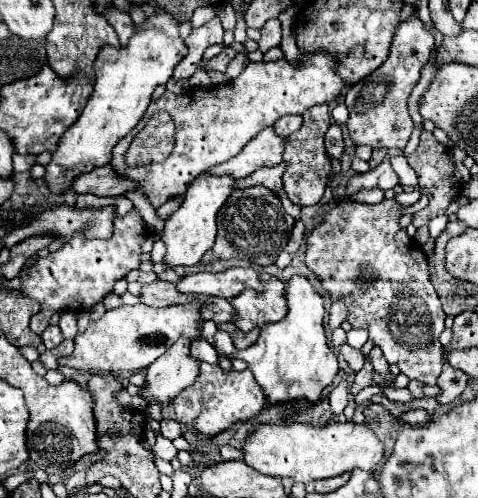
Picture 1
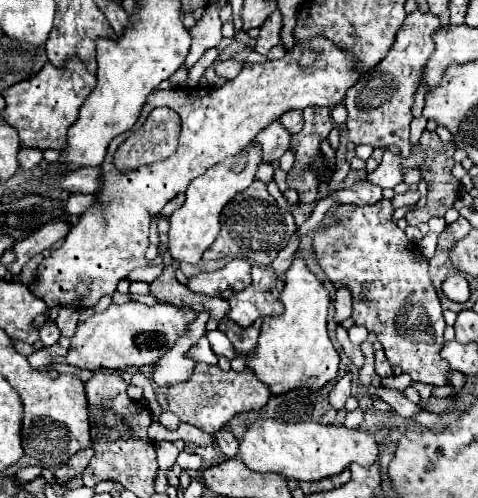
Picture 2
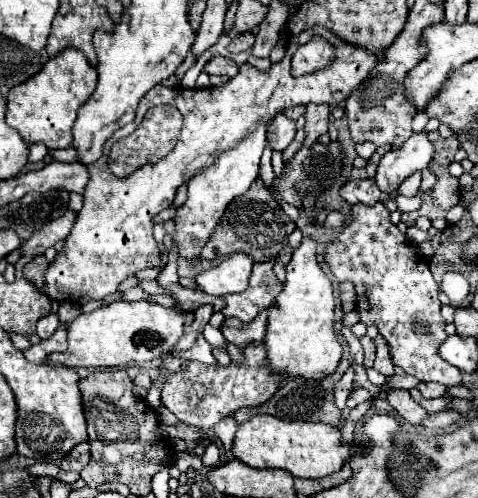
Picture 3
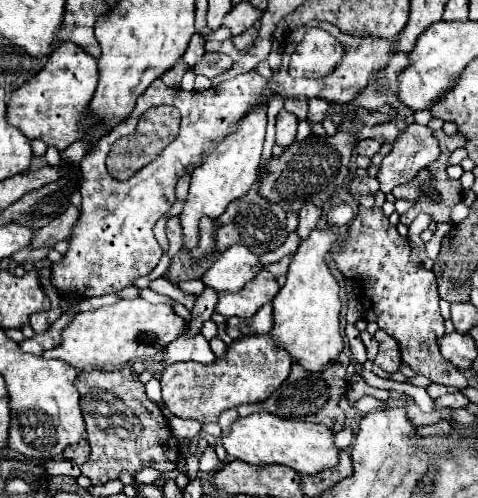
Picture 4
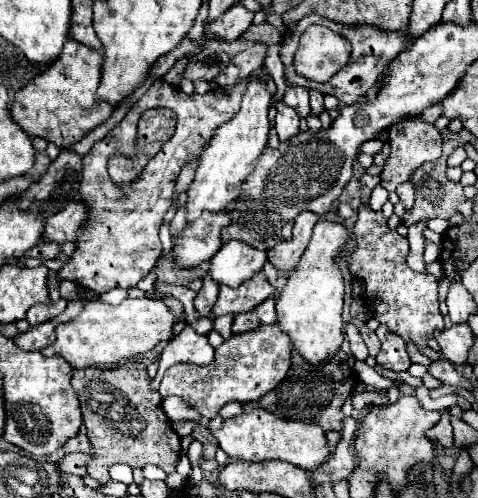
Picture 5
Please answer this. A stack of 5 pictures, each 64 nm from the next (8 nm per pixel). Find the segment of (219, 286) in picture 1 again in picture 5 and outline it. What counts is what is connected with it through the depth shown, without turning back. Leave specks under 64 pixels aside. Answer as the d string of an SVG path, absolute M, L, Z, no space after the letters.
M232 240L224 244L218 254L210 260L208 276L216 280L218 286L238 288L242 282L252 278L262 270L266 262L266 252L260 252L248 244Z

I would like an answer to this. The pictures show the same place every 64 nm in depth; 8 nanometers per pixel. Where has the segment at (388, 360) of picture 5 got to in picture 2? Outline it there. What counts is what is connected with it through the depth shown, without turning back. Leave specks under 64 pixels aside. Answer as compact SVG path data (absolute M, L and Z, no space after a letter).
M374 342L374 354L376 354L376 374L378 376L392 376L392 366L388 364L380 342Z

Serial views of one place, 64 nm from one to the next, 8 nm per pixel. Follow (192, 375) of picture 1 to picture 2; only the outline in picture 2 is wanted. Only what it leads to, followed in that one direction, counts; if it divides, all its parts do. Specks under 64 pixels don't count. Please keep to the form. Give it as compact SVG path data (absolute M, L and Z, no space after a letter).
M200 312L198 318L190 324L190 332L176 340L176 344L154 364L152 370L152 380L158 390L170 388L172 384L180 384L192 376L194 362L190 358L184 358L186 352L190 350L196 340L200 340L206 334L206 322L208 322L208 312Z

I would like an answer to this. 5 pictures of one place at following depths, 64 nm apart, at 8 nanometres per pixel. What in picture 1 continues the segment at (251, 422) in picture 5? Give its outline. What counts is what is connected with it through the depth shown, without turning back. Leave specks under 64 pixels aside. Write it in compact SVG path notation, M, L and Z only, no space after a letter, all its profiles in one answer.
M332 422L324 428L312 428L306 424L262 424L244 446L244 462L258 470L260 474L282 478L288 476L294 482L312 482L324 480L332 476L340 476L344 472L352 472L354 468L374 472L380 460L384 458L384 444L378 440L372 428L366 424L354 422Z

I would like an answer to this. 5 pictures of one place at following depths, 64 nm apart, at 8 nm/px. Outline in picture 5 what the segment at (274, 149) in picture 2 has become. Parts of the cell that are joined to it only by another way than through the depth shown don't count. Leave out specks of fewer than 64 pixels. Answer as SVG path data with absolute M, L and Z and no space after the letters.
M280 102L278 106L276 106L276 118L274 118L274 122L276 122L276 132L278 132L278 138L280 138L280 142L284 142L284 140L290 140L292 136L296 136L298 132L300 132L300 116L292 110L292 108L288 108L284 102Z

